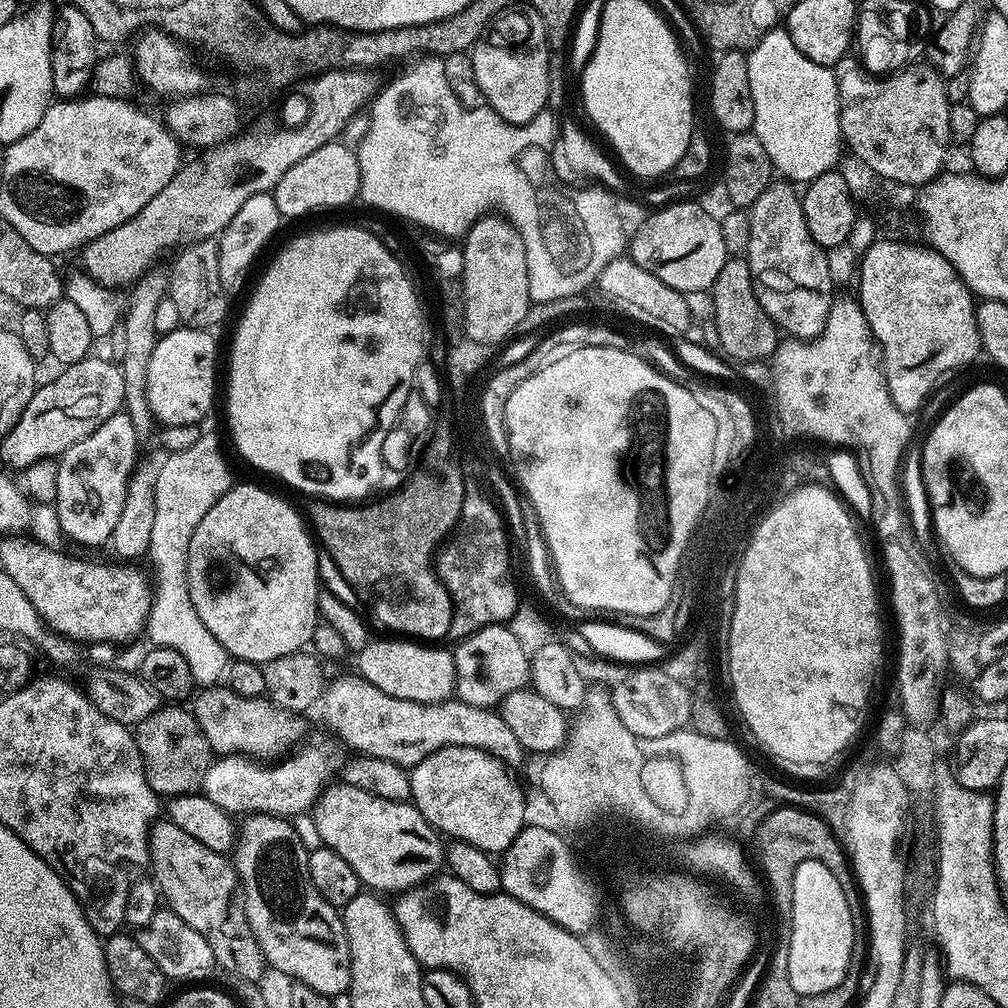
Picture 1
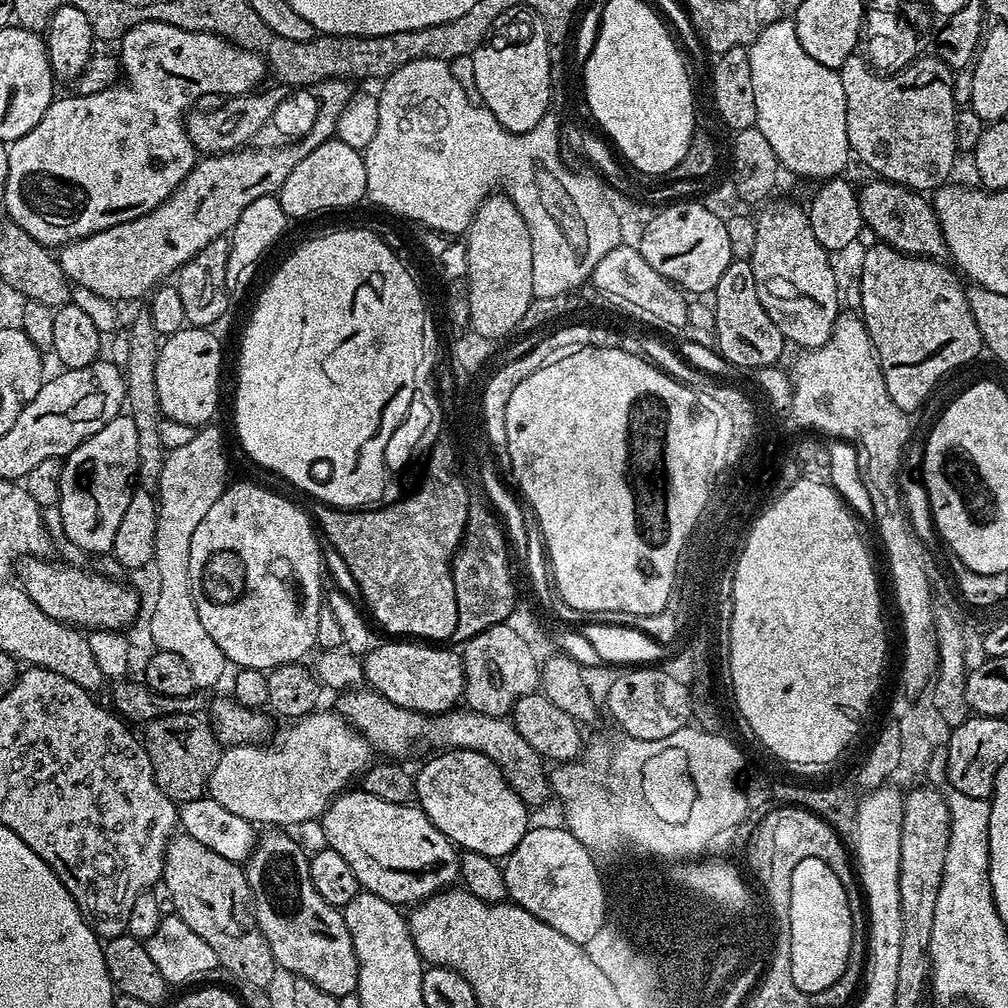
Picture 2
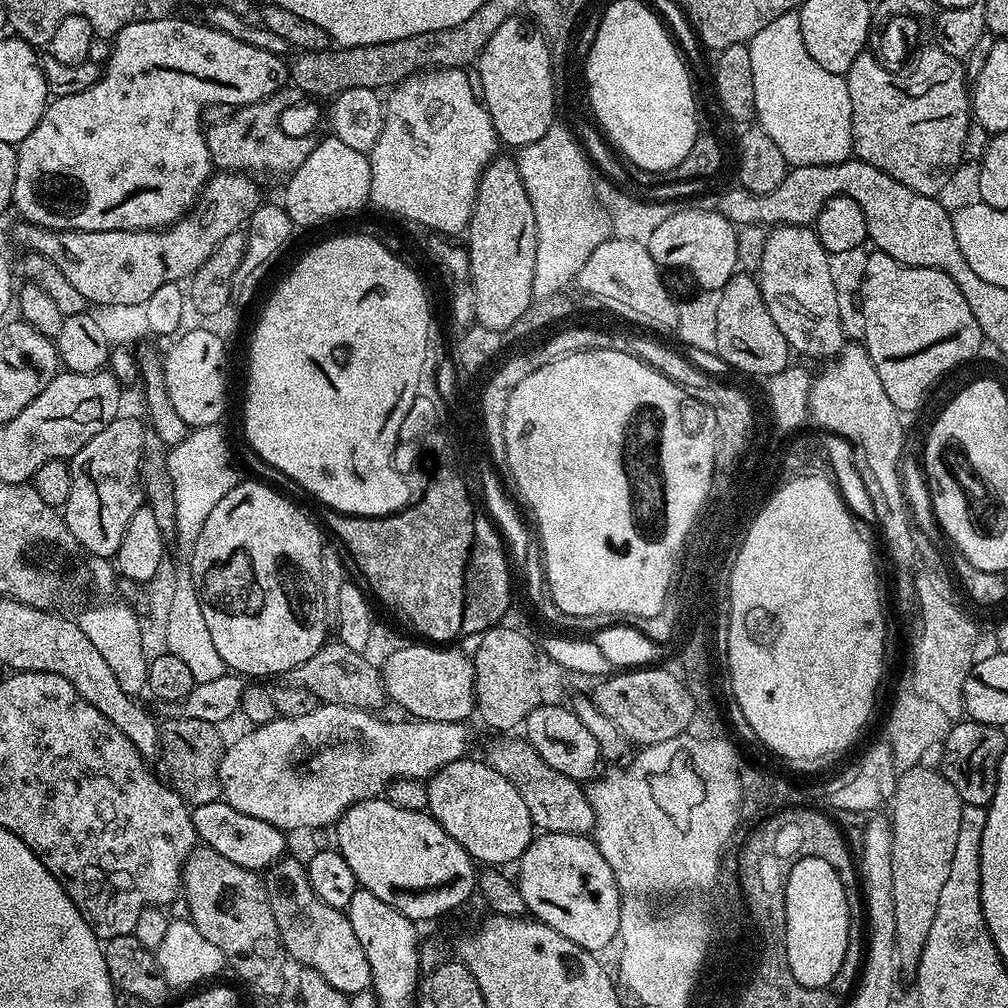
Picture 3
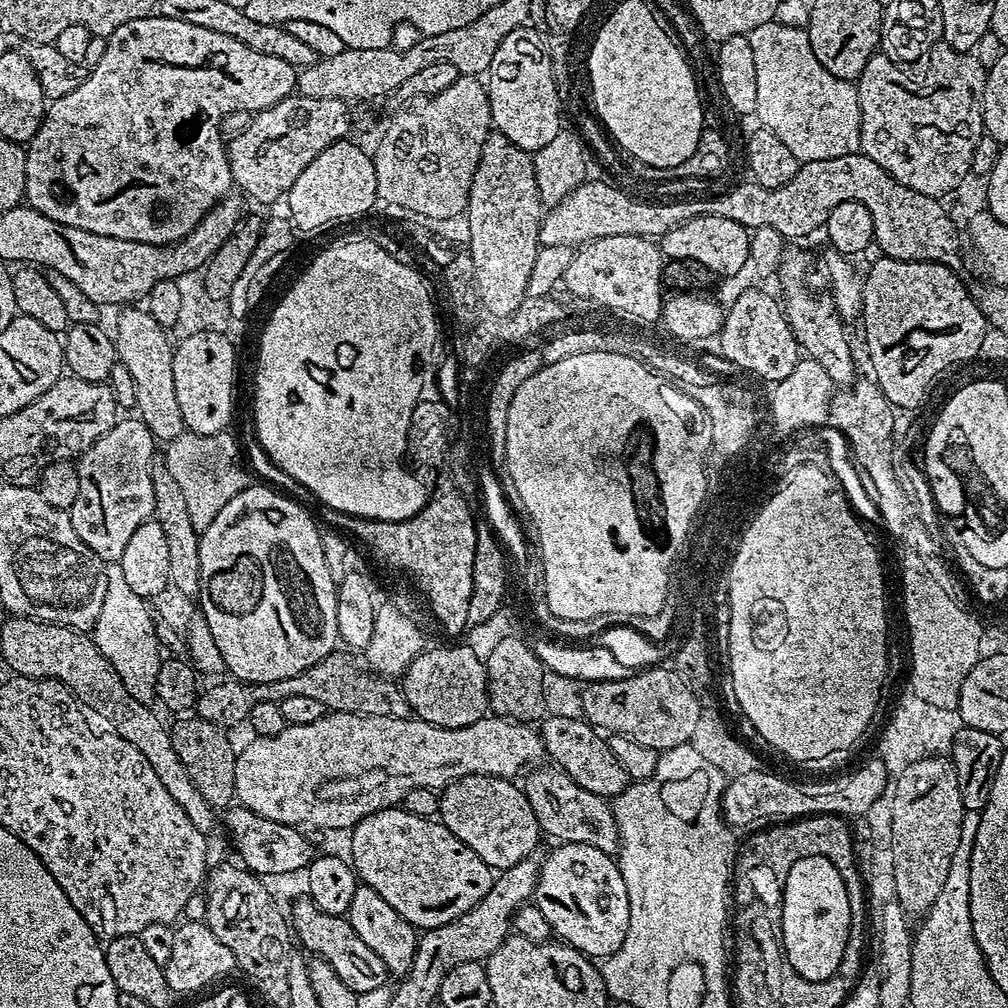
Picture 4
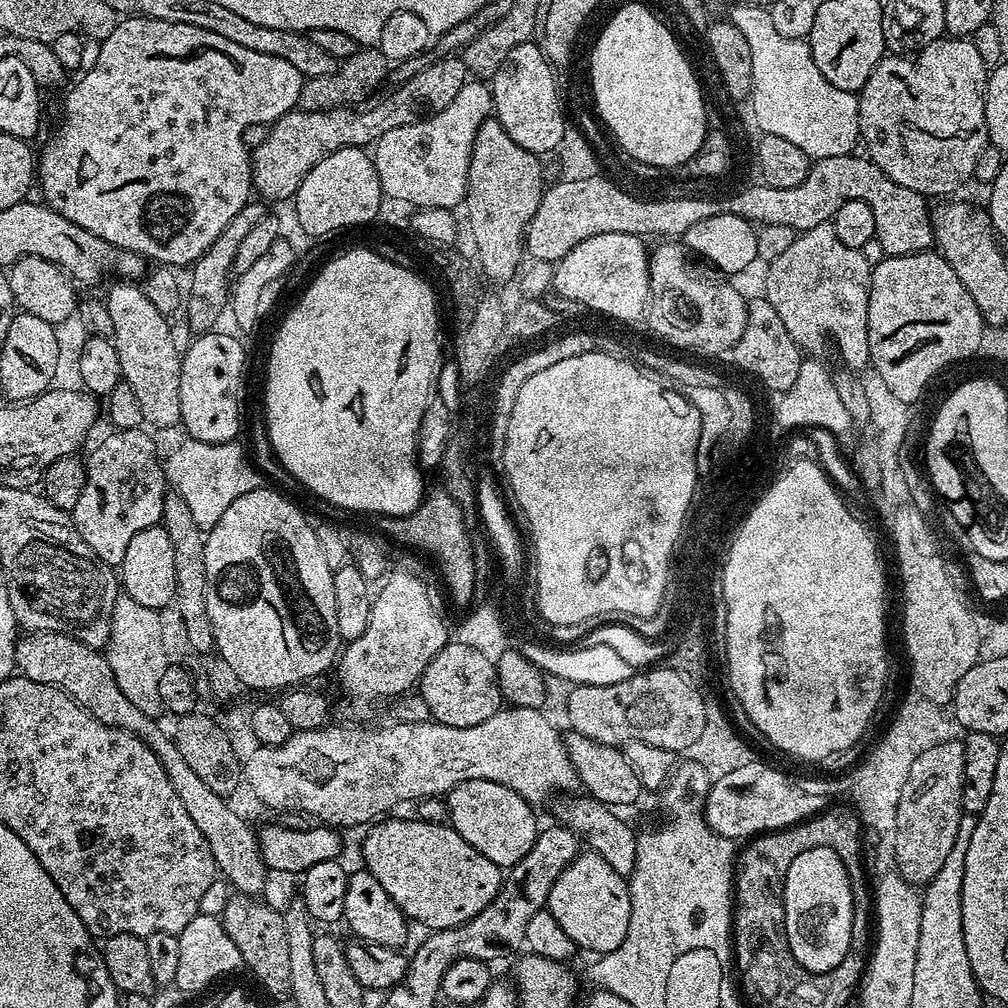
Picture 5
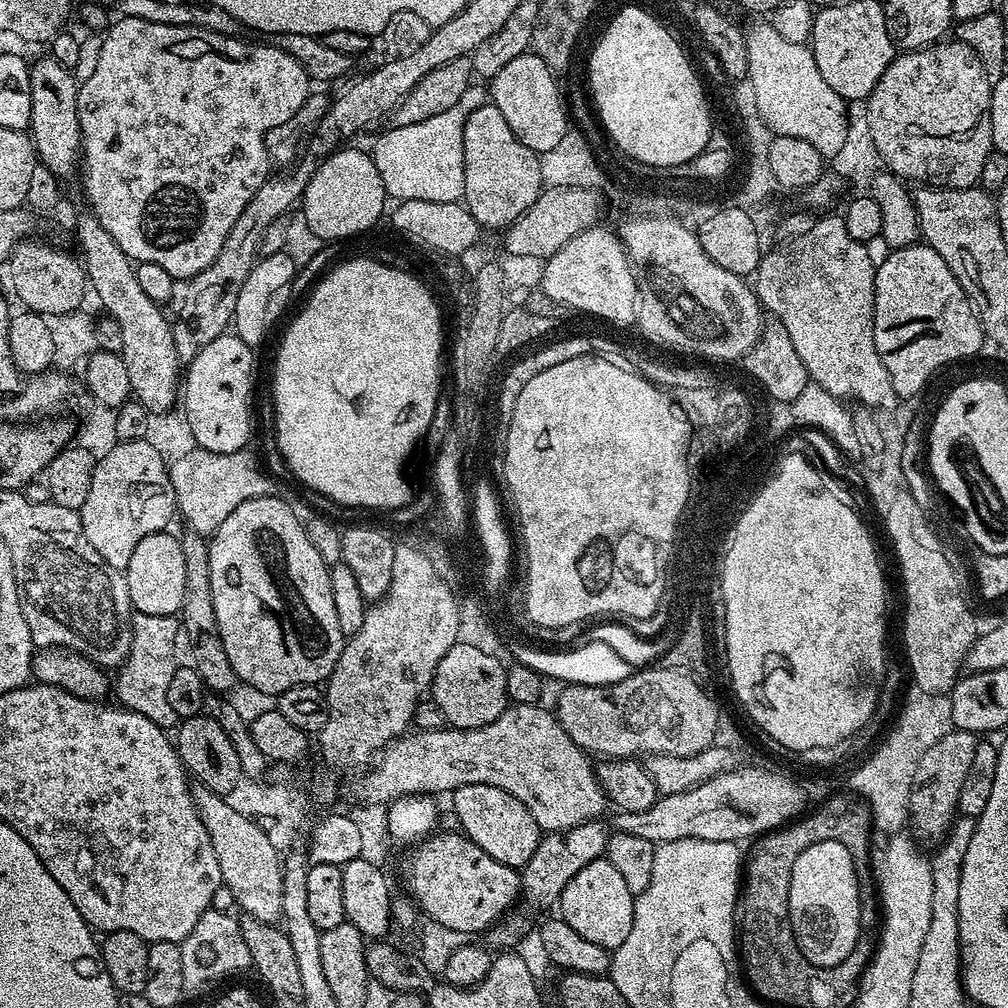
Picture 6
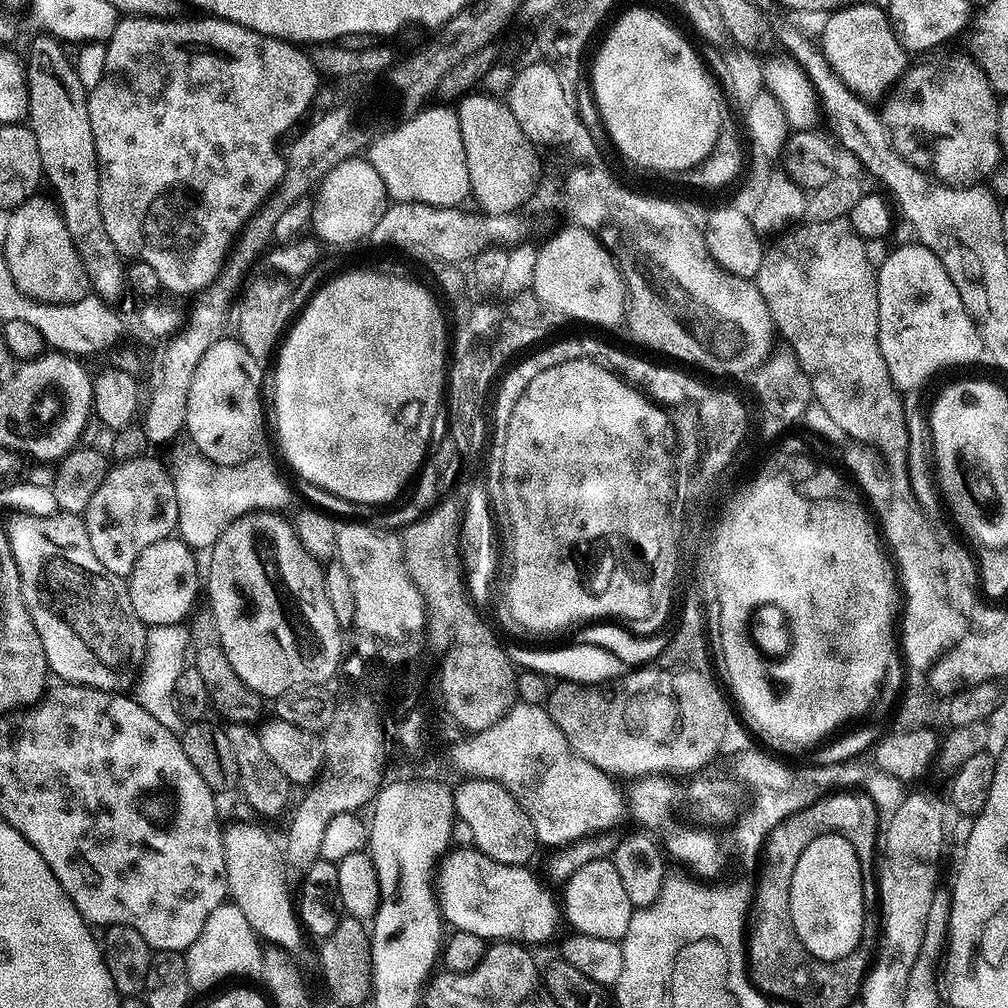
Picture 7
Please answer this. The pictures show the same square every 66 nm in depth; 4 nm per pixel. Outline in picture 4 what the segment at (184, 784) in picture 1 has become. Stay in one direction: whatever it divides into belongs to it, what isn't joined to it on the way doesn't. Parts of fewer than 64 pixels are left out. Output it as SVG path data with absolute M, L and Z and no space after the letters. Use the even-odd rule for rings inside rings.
M188 718L177 719L180 721L176 725L173 723L170 728L174 750L178 750L178 758L182 758L182 766L186 766L186 770L190 774L194 786L198 786L202 798L206 798L206 802L211 804L213 809L227 809L233 803L235 797L235 762L237 753L234 748L232 750L231 742L224 737L227 735L216 724L211 724L199 718L184 719Z

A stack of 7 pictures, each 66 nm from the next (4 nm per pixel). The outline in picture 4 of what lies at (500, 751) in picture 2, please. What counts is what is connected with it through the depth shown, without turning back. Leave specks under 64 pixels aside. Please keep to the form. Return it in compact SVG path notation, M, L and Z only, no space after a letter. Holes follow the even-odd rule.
M557 766L540 767L533 767L523 777L522 787L530 802L530 810L534 810L534 818L538 818L541 833L545 837L553 836L556 842L585 844L609 854L619 853L620 831L616 826L611 803L578 786L574 778L568 777L563 769Z

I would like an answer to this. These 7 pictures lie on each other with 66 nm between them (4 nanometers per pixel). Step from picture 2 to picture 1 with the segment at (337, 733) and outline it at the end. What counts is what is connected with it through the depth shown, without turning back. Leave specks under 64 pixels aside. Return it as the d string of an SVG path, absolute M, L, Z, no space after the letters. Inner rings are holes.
M299 752L283 759L280 762L283 764L271 766L252 761L249 757L219 757L209 765L201 793L232 816L267 814L294 818L292 816L296 814L307 813L327 783L328 762L320 754Z

